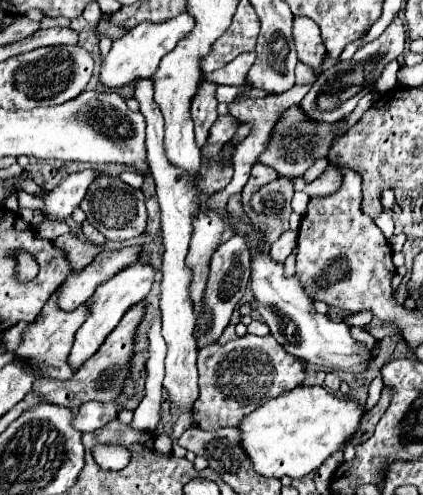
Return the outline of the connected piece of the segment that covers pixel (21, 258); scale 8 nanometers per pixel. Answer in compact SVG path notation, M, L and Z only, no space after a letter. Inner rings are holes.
M17 251L17 281L31 281L37 275L37 261L27 251Z

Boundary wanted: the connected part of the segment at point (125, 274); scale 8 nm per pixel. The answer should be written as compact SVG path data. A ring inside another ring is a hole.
M137 263L137 267L127 267L125 271L119 271L113 279L109 279L109 283L103 283L101 287L97 287L93 297L87 301L89 315L75 333L75 343L73 343L73 349L69 355L71 369L79 369L91 355L95 355L97 349L101 347L101 343L105 341L105 337L117 327L121 317L127 313L127 309L147 297L147 293L151 291L151 285L153 285L153 275L155 275L153 269L149 269L145 263Z

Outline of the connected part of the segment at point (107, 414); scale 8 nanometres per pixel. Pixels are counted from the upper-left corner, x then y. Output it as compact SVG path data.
M89 401L83 403L73 417L73 427L81 433L87 431L97 431L105 427L109 421L117 417L117 405L115 403L99 403L99 401Z

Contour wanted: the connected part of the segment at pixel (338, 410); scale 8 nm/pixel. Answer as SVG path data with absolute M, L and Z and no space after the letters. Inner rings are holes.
M297 387L269 399L251 415L245 415L239 423L239 445L259 475L277 479L287 475L299 479L319 469L331 453L341 449L341 445L359 429L363 413L365 409L357 401L335 397L323 387Z

